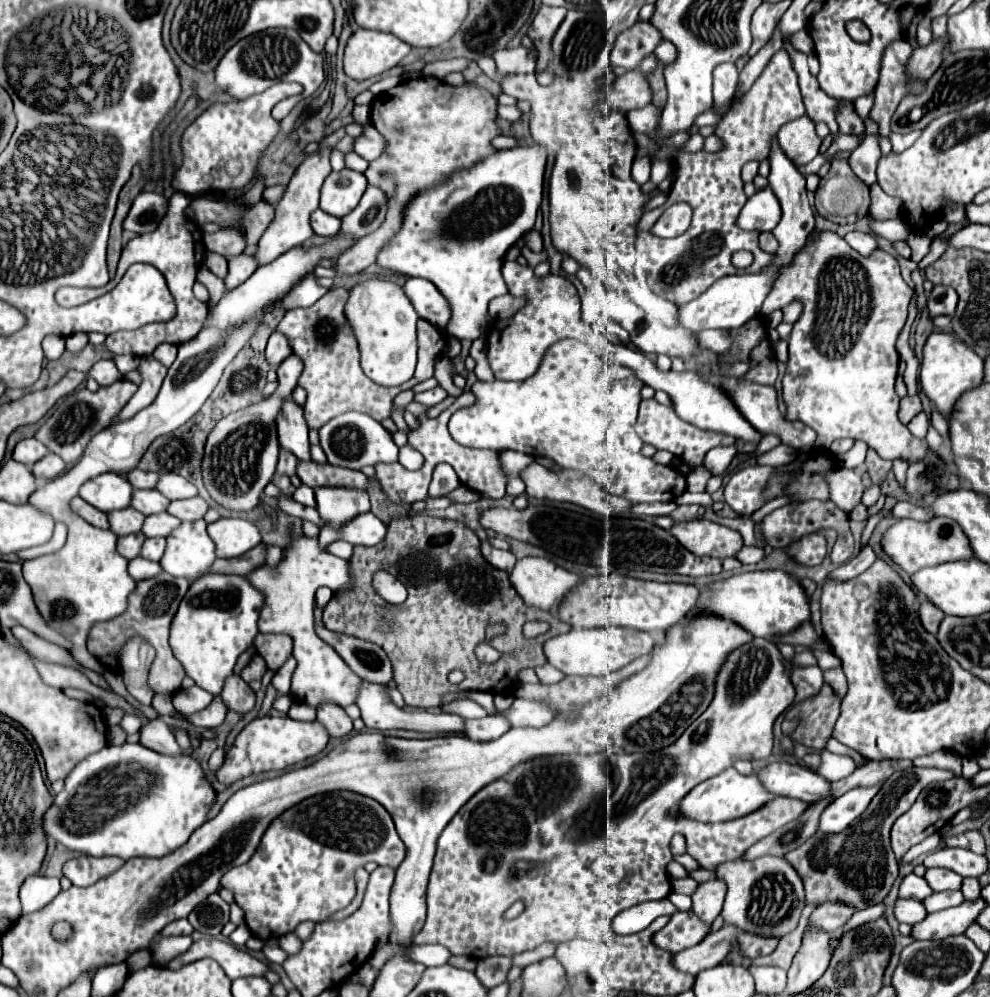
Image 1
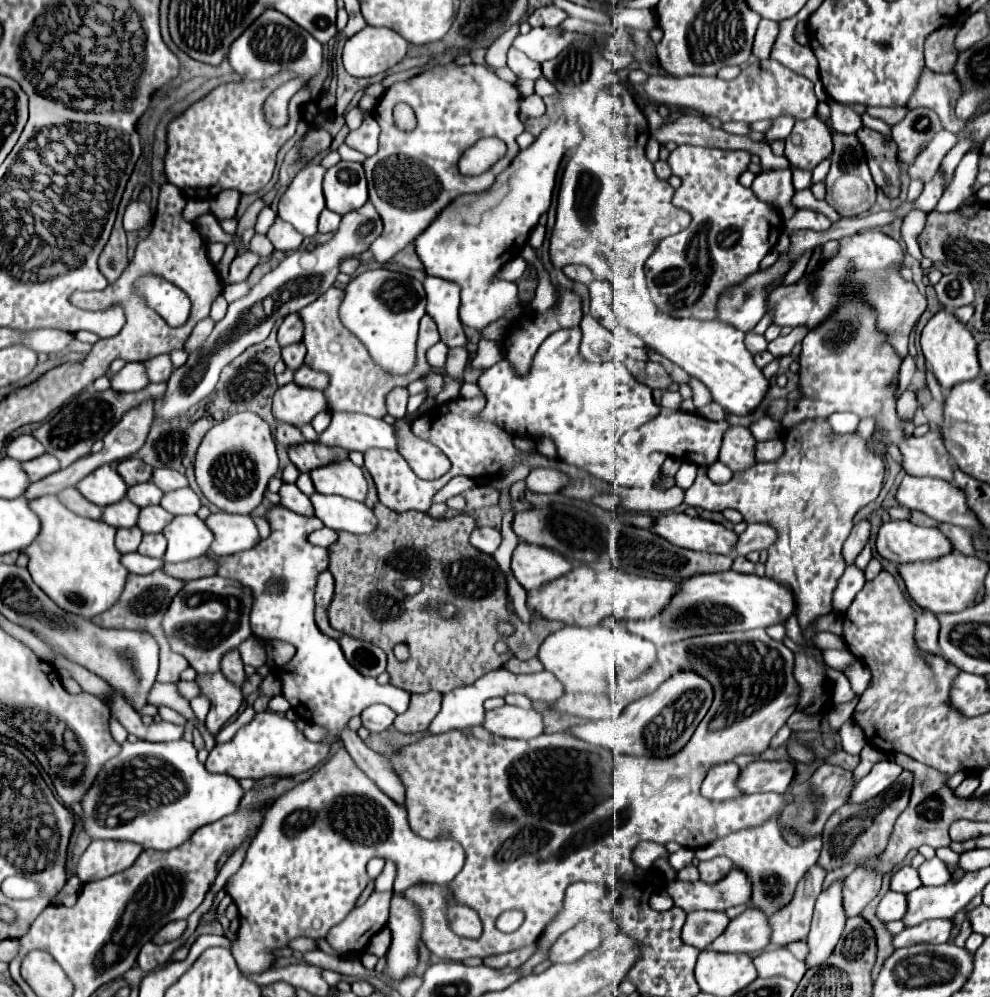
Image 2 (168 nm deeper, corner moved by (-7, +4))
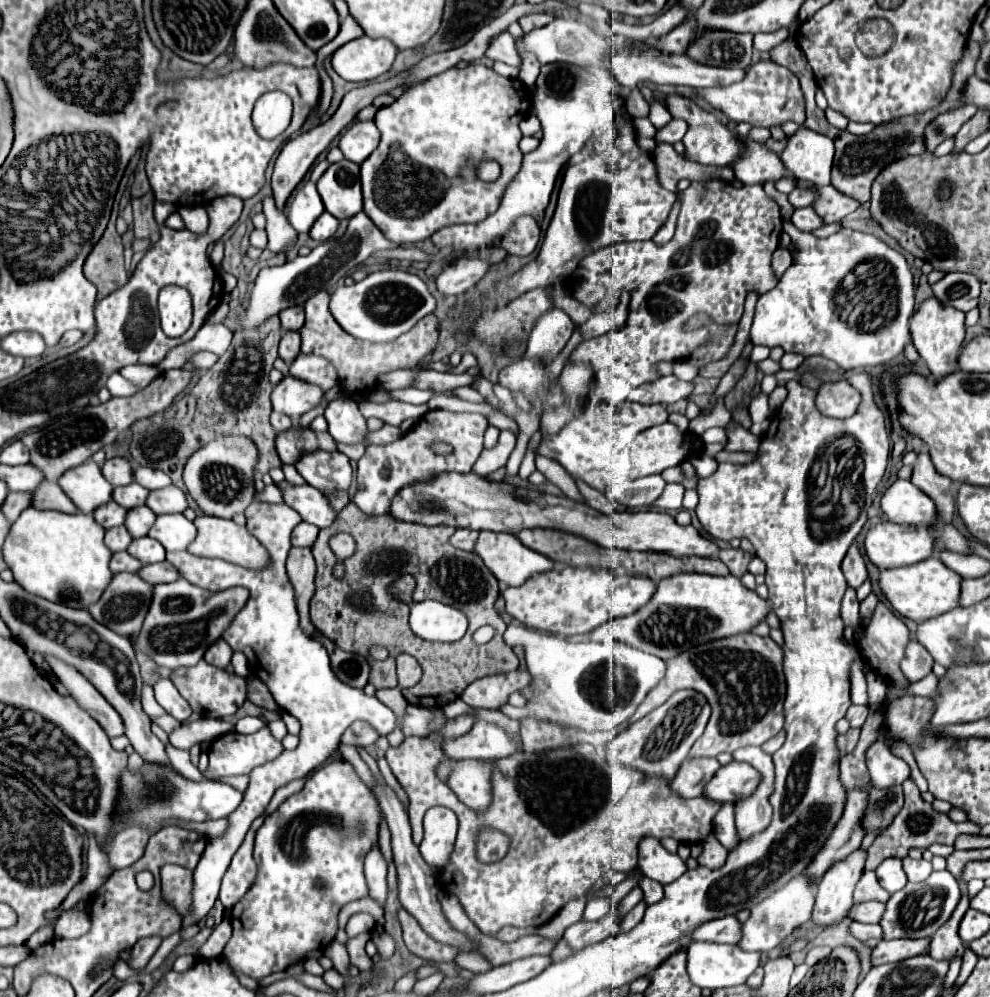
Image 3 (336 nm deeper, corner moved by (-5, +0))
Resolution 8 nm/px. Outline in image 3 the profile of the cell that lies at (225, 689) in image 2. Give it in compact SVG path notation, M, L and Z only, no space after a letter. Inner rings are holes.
M200 660L196 666L174 668L170 674L170 680L178 688L178 692L186 698L186 702L192 706L192 710L198 712L200 716L210 716L210 718L230 716L246 700L246 680L230 670L212 666L206 660Z

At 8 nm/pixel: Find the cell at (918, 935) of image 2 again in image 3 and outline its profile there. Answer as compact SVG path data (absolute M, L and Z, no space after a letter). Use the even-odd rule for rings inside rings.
M882 940L872 950L872 966L902 962L928 950L930 940Z

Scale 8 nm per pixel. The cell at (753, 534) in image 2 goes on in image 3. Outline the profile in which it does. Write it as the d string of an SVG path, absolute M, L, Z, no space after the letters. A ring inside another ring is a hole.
M728 548L728 550L722 550L718 554L718 558L728 566L728 570L730 570L732 576L742 578L746 574L746 566L748 566L748 562L750 562L752 556L746 554L746 552L742 552L740 548Z

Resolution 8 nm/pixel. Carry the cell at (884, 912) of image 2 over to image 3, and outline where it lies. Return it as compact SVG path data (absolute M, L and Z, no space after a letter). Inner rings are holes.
M860 902L860 904L854 904L848 912L848 918L856 920L856 922L878 922L882 918L882 912L884 912L884 904L878 904L878 902Z

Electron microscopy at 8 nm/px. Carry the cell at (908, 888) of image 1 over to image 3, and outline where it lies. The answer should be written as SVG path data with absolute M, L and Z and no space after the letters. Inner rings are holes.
M900 858L884 860L884 862L876 868L876 878L878 878L880 886L882 886L884 890L888 890L890 894L892 894L892 892L898 892L898 890L904 888L906 882L908 882Z

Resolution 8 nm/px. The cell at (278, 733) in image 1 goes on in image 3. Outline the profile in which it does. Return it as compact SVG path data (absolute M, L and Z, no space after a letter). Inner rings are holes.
M268 728L254 734L230 732L216 738L208 750L210 766L204 776L238 776L250 774L256 766L262 766L284 752L282 742L274 740Z

